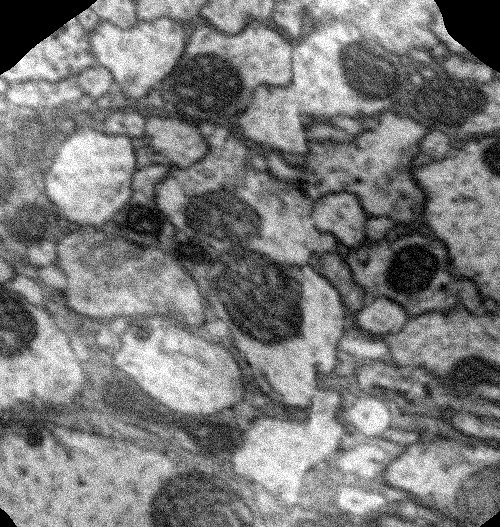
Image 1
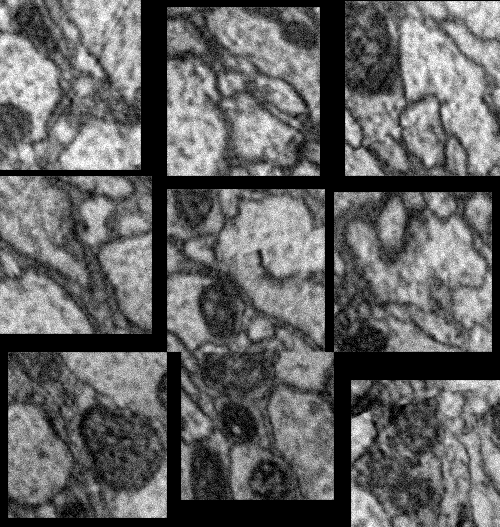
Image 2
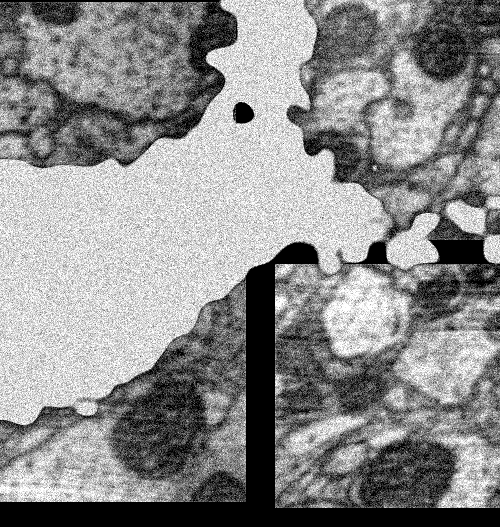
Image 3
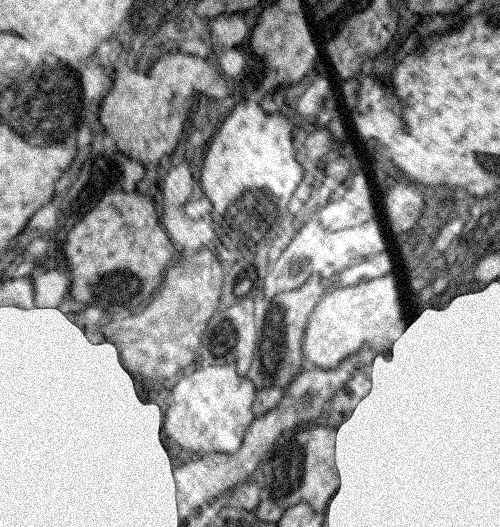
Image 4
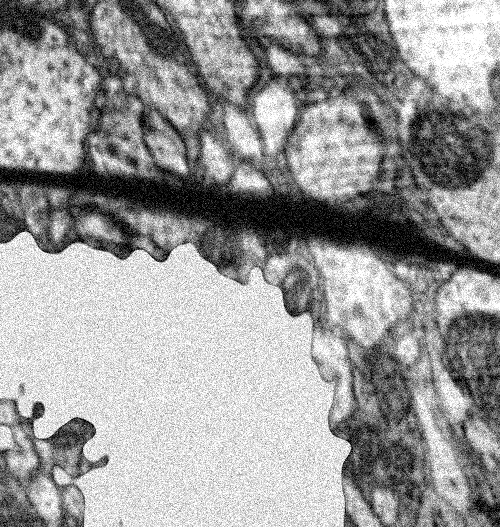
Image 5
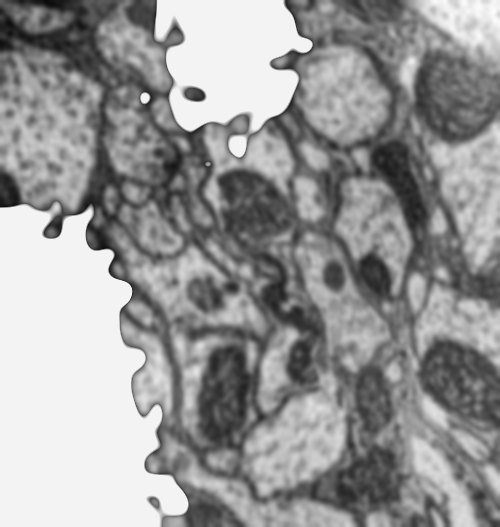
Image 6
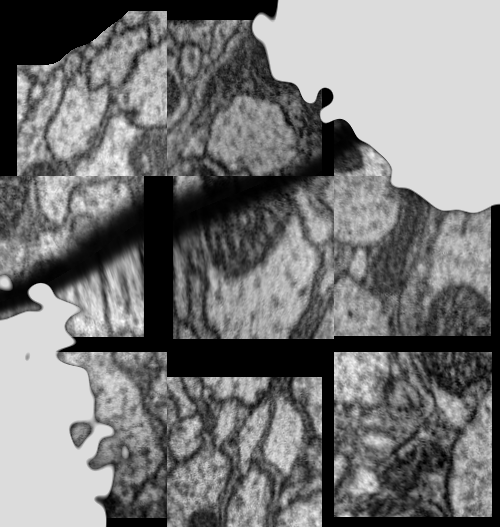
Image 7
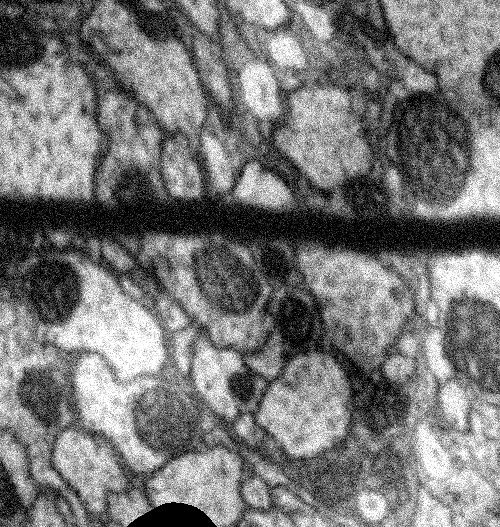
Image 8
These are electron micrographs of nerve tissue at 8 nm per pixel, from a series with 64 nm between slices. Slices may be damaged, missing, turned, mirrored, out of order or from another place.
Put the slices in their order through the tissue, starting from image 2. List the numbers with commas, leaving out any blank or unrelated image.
2, 4, 6, 5, 7, 3, 8, 1

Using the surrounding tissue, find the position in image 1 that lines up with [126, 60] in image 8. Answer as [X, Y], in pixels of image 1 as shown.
[470, 329]

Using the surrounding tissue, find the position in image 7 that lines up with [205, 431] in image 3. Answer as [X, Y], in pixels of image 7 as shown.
[473, 395]

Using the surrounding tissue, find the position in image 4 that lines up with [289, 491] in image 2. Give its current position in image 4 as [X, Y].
[207, 348]

